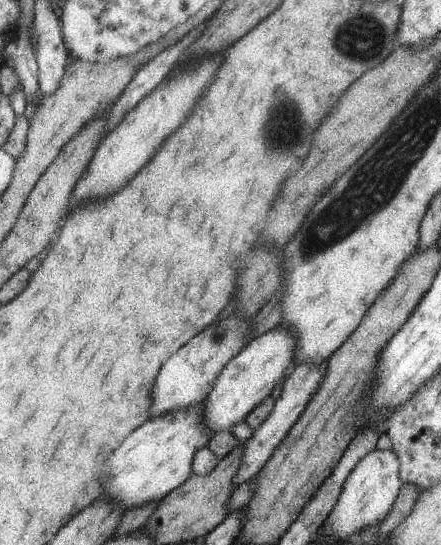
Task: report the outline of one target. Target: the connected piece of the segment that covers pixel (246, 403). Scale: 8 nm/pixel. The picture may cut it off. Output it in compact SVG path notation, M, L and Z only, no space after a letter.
M278 325L258 338L250 340L239 354L235 354L227 362L227 366L217 376L211 392L202 401L203 424L207 426L210 435L229 431L231 426L244 421L255 406L272 394L274 386L279 380L283 380L285 370L293 361L295 344L297 344L295 336L285 326Z

